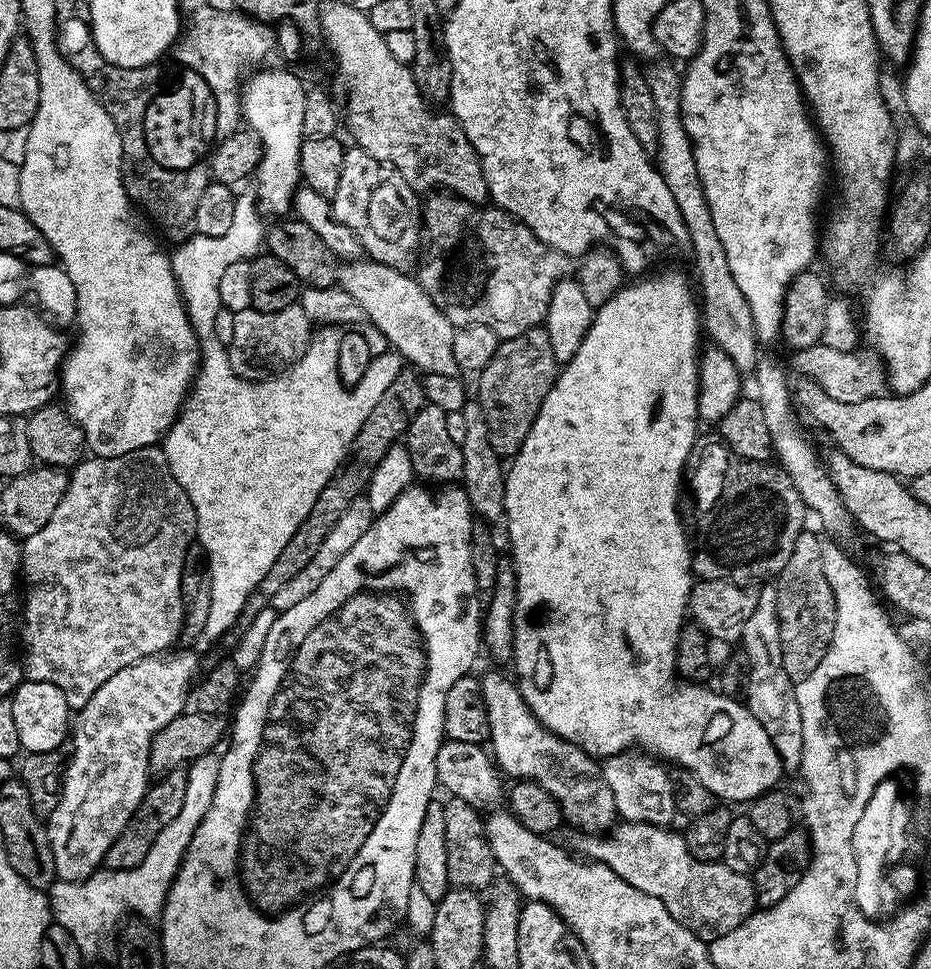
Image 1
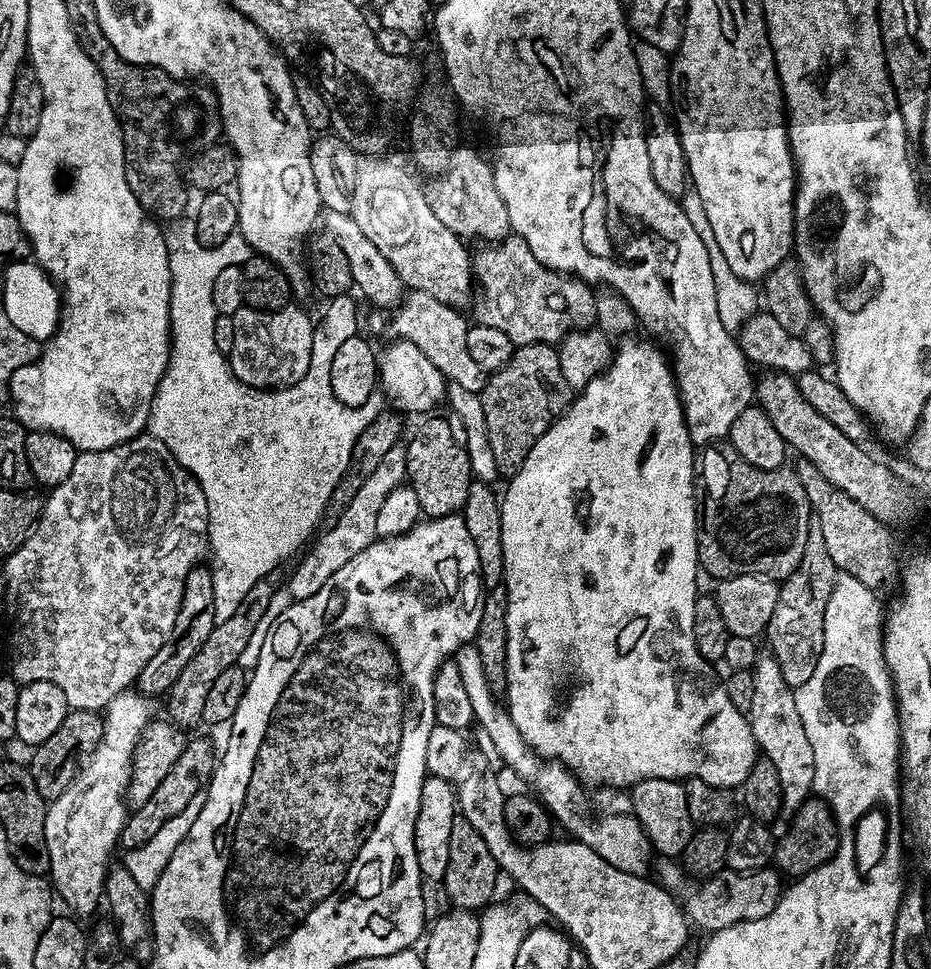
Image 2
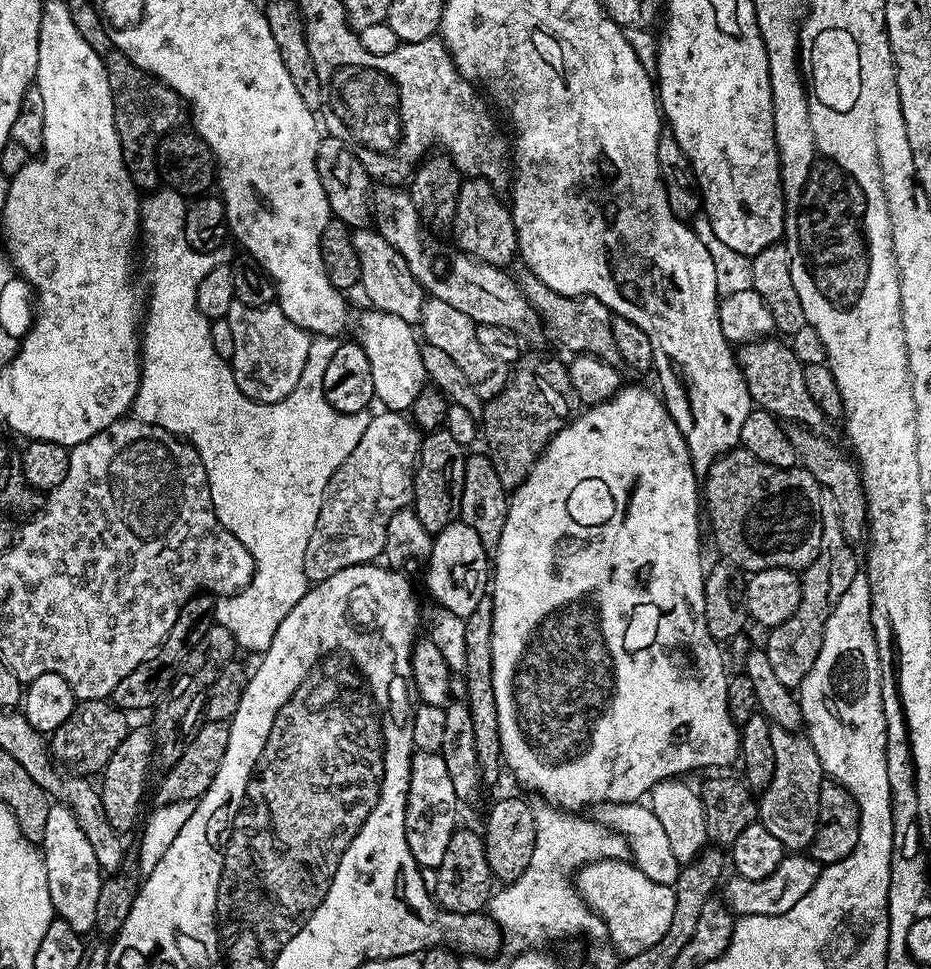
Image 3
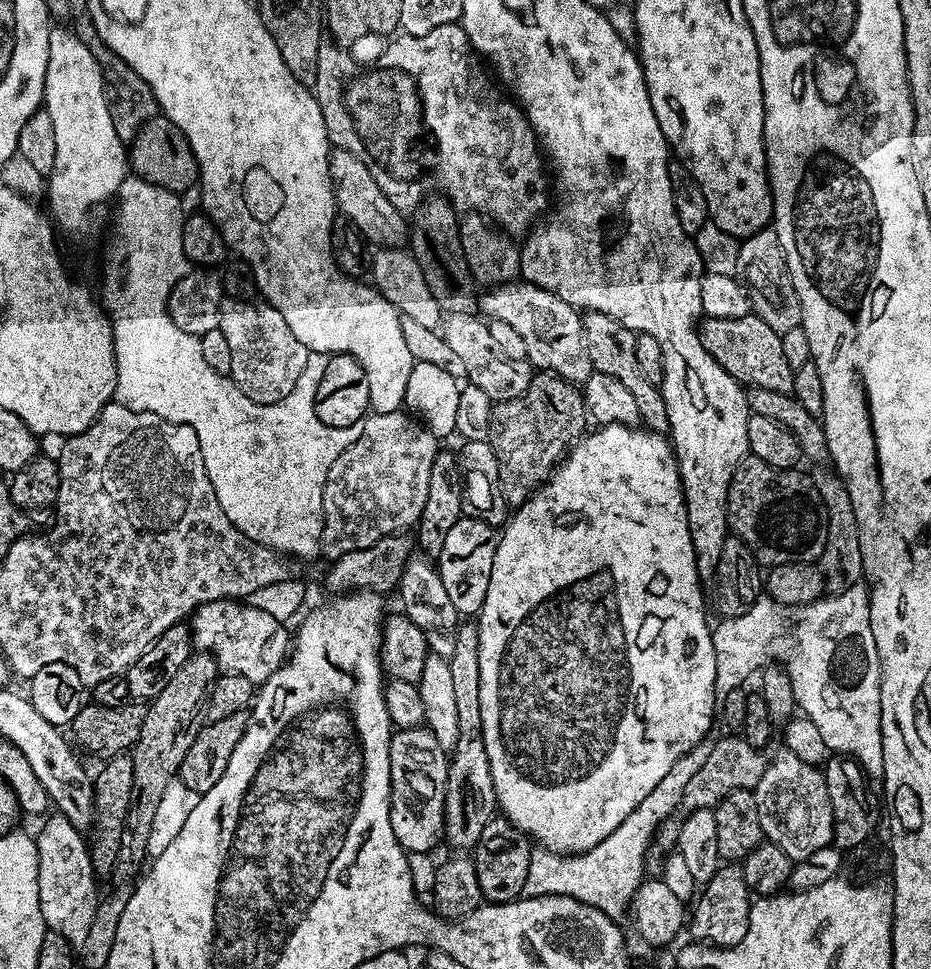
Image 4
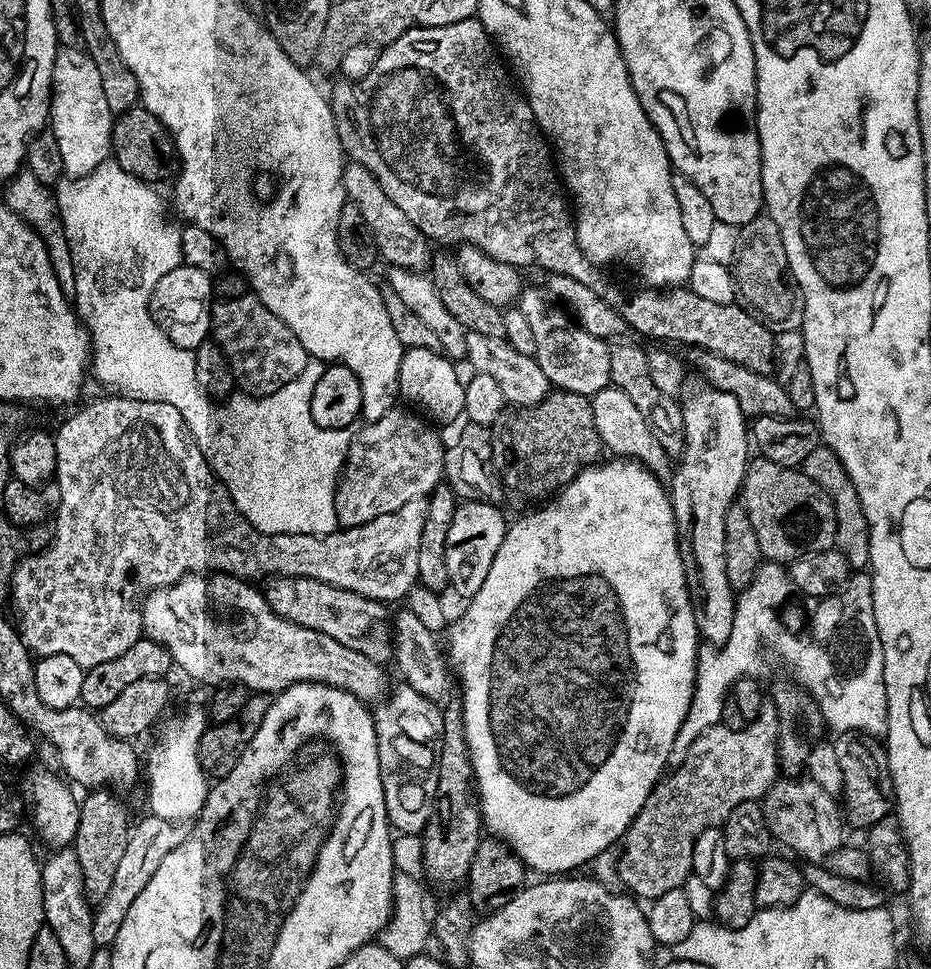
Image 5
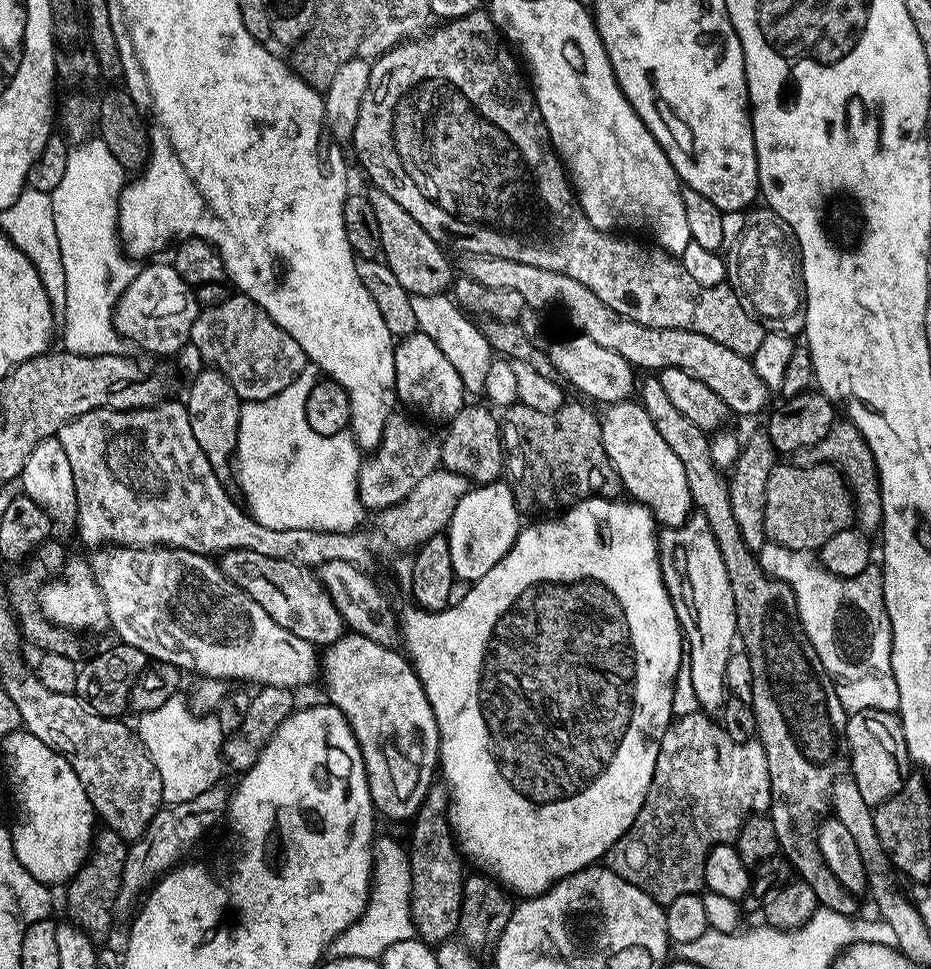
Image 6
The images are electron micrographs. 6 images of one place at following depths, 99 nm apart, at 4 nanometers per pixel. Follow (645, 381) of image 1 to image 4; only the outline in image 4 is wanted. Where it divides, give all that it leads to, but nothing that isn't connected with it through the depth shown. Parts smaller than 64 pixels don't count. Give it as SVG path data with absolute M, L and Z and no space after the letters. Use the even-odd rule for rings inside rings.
M605 424L595 430L597 432L590 433L591 431L589 431L587 435L577 439L571 445L570 451L560 461L556 471L533 492L531 500L519 505L511 513L510 519L503 525L498 536L496 553L494 554L494 566L490 570L490 582L486 590L486 598L478 613L478 623L476 624L478 630L478 706L482 710L482 738L486 746L486 758L490 762L490 778L494 778L494 790L496 791L496 802L499 811L504 819L512 823L518 830L522 830L524 835L535 841L539 847L561 854L586 852L602 842L604 838L609 837L614 830L617 830L620 823L625 821L626 816L669 773L674 762L677 762L678 758L682 758L684 754L691 751L693 745L699 745L704 740L703 736L711 730L712 716L714 720L714 713L718 708L718 697L715 692L713 629L710 624L708 626L707 622L704 621L704 592L700 589L702 581L694 562L694 546L690 542L690 526L686 518L684 491L680 485L680 471L676 465L676 453L672 450L669 437L658 432L649 431L643 426L629 426L626 424Z

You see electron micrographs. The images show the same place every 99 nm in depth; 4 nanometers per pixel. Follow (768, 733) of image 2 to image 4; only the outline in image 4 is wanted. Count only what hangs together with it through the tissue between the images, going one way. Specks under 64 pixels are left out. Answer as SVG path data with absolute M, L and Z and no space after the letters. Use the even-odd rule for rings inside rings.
M780 750L776 757L769 759L765 766L765 773L754 789L756 805L758 806L758 822L762 822L762 830L767 843L778 846L791 860L798 861L810 858L814 850L829 847L834 840L836 823L832 817L830 794L826 794L824 773L817 765L807 764L787 750Z

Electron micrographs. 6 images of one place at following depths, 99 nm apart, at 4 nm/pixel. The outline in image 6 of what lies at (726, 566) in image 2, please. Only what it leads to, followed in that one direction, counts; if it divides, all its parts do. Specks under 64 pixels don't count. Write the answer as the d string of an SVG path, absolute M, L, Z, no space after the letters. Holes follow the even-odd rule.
M795 462L777 463L776 469L766 482L766 506L764 507L764 531L767 539L784 548L793 548L793 553L808 552L811 548L823 549L834 534L849 527L852 521L852 492L844 481L845 473L834 464L810 464L801 466Z

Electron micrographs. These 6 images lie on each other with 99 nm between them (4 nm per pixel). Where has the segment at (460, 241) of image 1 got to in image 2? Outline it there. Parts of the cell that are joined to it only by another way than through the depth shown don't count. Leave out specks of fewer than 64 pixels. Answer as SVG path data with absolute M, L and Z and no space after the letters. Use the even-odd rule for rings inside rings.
M509 234L499 242L488 242L474 252L472 256L472 275L474 277L475 287L484 295L484 304L488 307L488 312L492 315L490 318L493 325L499 325L502 331L505 332L506 337L510 338L510 342L515 346L521 344L551 344L553 346L559 345L560 341L568 335L570 330L587 330L596 322L596 292L593 285L588 284L585 280L577 280L574 276L565 276L562 272L555 272L552 268L548 268L542 262L538 262L538 258L534 258L534 254L530 254L530 246L526 246L526 242L518 235Z

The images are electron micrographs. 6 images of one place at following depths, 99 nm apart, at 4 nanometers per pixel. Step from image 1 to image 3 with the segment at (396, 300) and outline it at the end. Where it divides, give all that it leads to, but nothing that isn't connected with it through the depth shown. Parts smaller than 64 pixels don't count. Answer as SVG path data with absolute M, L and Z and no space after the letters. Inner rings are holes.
M435 298L425 299L422 310L420 311L419 331L424 331L423 339L430 346L438 346L447 354L454 363L462 369L462 374L466 374L466 382L474 386L474 394L485 402L495 398L499 392L508 385L510 375L510 364L506 361L499 361L492 358L478 342L476 333L477 325L466 314L454 310L454 306Z

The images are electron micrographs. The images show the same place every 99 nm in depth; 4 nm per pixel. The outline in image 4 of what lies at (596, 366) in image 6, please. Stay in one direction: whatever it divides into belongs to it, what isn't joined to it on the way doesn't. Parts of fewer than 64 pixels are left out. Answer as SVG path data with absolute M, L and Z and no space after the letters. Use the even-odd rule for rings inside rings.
M527 282L501 284L487 289L479 297L478 308L489 321L501 320L515 329L526 346L526 356L533 369L551 372L569 380L571 384L583 385L594 369L584 341L584 322L581 313L572 305L562 302L556 292L542 290Z

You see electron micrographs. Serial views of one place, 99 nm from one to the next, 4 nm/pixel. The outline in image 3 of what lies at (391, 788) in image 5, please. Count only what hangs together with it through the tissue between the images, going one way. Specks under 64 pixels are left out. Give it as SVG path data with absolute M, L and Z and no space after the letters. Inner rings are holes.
M417 751L410 766L404 833L406 846L410 846L410 854L414 854L414 862L421 869L442 866L446 846L450 846L450 838L458 827L456 807L458 801L454 794L454 782L450 782L450 770L446 770L443 755L440 752Z

